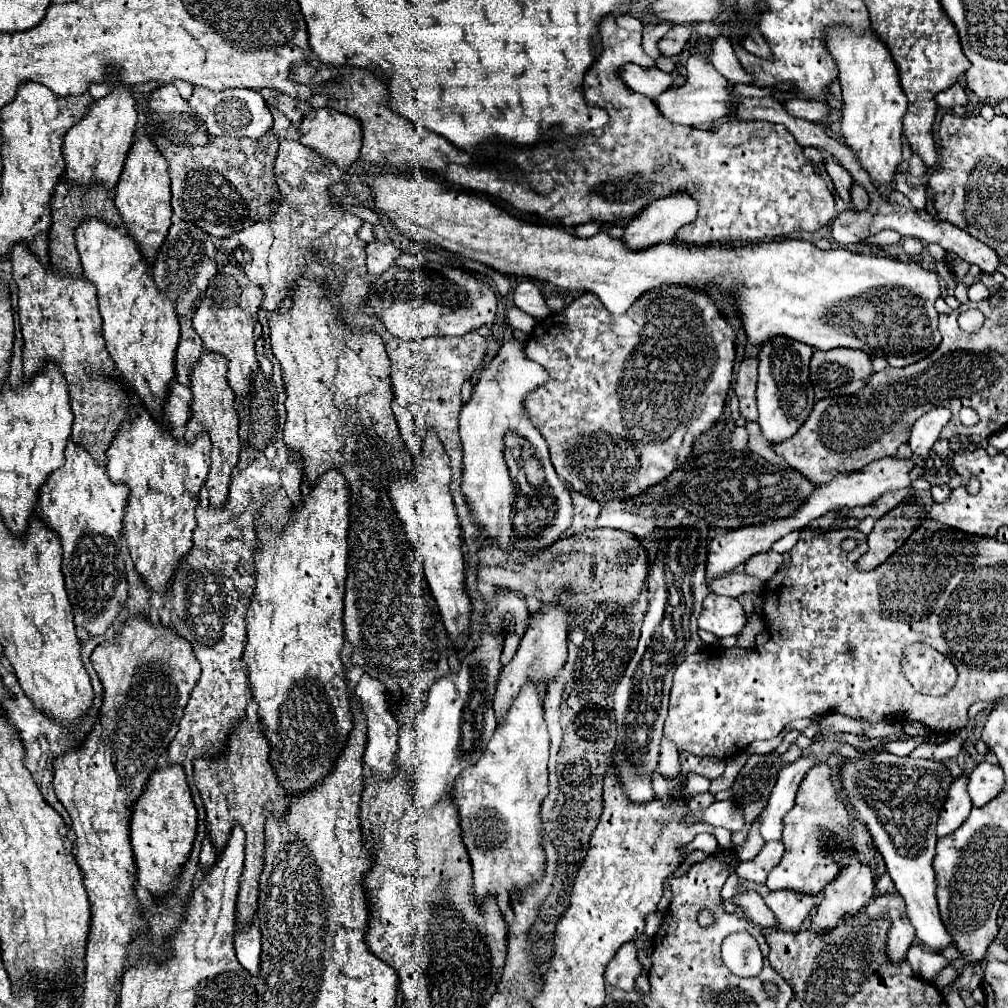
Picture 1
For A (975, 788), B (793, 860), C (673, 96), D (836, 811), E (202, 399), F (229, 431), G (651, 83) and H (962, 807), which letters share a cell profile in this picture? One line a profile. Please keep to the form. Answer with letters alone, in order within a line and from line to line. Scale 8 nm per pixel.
A
B D
C
E F
G
H

